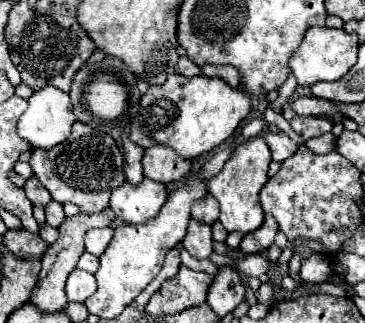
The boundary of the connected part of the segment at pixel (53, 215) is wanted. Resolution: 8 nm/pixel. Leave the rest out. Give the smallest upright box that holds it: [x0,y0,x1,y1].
[46,200,64,228]

